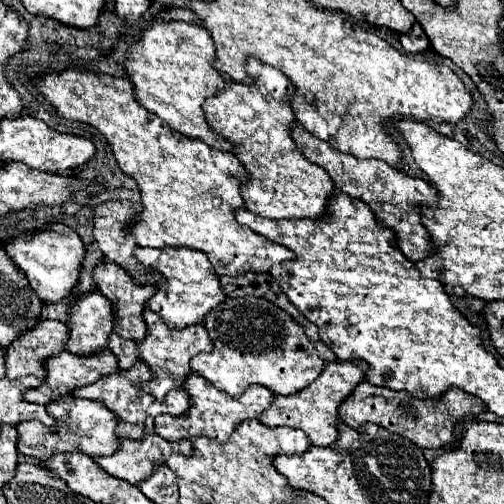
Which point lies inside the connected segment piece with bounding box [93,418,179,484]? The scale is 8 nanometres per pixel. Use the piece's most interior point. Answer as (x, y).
(136, 459)

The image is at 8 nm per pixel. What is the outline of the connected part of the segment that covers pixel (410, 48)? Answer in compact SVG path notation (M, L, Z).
M415 24L415 26L411 26L409 32L401 34L401 44L407 52L423 52L429 46L429 38L425 36L423 28L419 24Z

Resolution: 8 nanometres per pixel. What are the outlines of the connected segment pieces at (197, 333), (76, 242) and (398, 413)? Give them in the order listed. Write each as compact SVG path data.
M149 308L143 312L143 318L147 322L147 334L145 334L143 340L139 340L137 352L139 352L139 358L151 368L155 378L149 380L149 382L141 382L141 388L145 392L153 394L155 398L165 398L165 394L169 390L181 388L185 378L187 378L187 374L191 374L191 368L189 368L191 358L201 354L201 352L211 352L213 342L211 342L207 330L201 324L187 326L183 330L169 330L165 326L165 322L159 318L159 314L155 314Z
M51 224L39 232L17 234L3 244L7 256L23 270L29 280L29 286L37 292L43 302L59 302L71 294L77 284L79 266L85 254L85 246L77 232L65 224Z
M359 382L359 386L341 402L339 418L351 428L359 428L365 422L375 422L393 434L401 434L409 438L419 448L443 448L455 440L455 428L459 428L463 420L471 416L479 416L483 410L485 404L479 398L459 388L443 392L443 398L419 400L407 392L375 388L369 382Z

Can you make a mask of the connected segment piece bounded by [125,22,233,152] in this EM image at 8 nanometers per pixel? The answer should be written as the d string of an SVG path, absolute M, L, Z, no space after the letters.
M155 22L135 44L131 44L125 60L125 70L133 82L135 100L143 102L147 110L163 118L173 130L189 138L201 138L217 150L231 152L233 146L209 130L209 124L201 110L205 98L215 96L225 84L223 76L213 68L213 60L213 38L203 26L187 22Z

